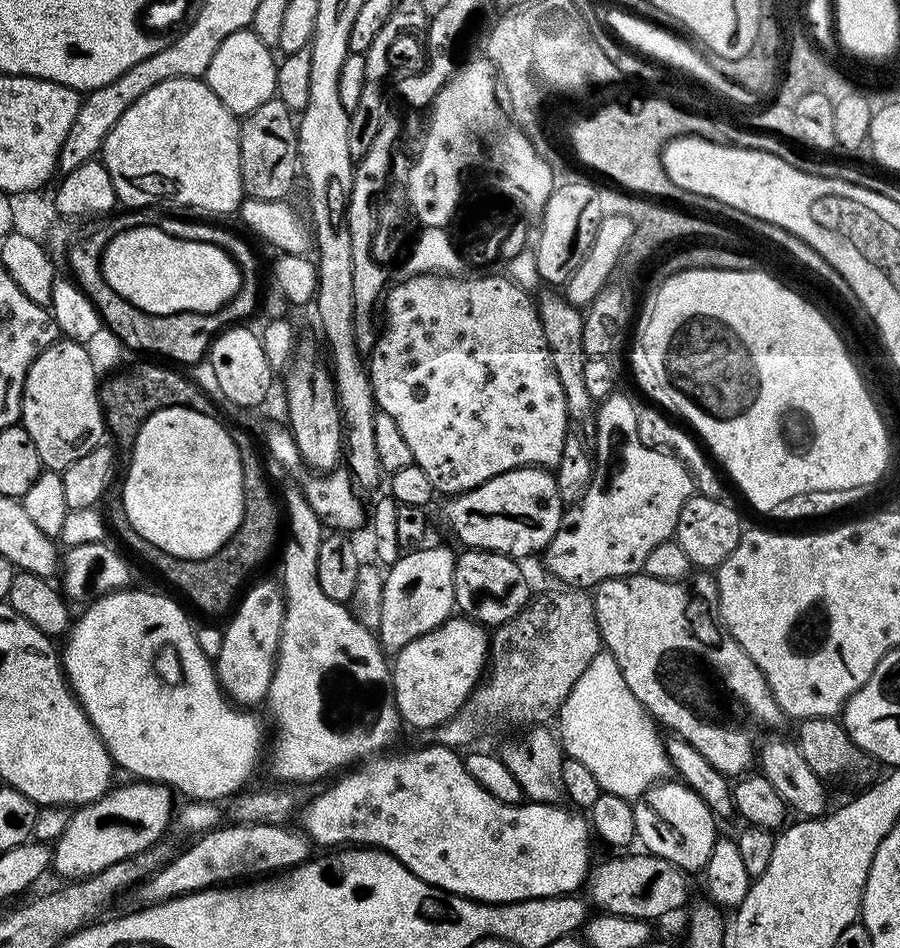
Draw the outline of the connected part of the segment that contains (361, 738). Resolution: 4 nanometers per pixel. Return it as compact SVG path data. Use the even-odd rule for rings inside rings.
M299 487L286 489L284 500L286 524L292 527L292 533L282 540L284 622L280 650L276 654L276 669L266 701L266 709L276 723L276 737L273 740L271 737L266 764L268 760L269 774L280 780L276 782L288 786L304 786L307 780L320 780L355 760L364 760L382 751L399 734L402 721L394 698L390 660L380 647L377 633L359 624L345 605L326 598L326 594L322 594L322 586L318 586L318 550L322 539L319 519L309 518L310 509Z

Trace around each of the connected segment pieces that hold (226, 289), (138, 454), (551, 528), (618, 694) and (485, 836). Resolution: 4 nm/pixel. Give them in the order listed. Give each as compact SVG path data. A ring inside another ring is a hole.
M144 223L138 228L131 228L125 232L117 232L116 236L105 246L104 252L101 254L101 274L104 275L106 282L115 293L120 294L126 302L130 302L140 312L147 313L150 316L164 316L174 315L179 312L217 312L221 307L231 303L232 299L235 298L236 292L242 285L242 269L237 264L232 256L226 250L222 250L218 245L208 244L202 241L188 241L183 240L178 235L173 234L171 231L163 232L160 228L151 228L151 223Z
M159 408L150 418L146 418L140 424L137 440L130 451L132 461L128 464L128 473L124 476L124 509L126 518L130 518L130 526L138 530L146 542L154 542L158 550L166 550L166 554L174 554L183 560L204 560L207 556L213 556L227 540L236 532L240 531L240 523L244 517L244 483L242 482L242 462L236 449L236 444L232 440L231 431L223 428L218 421L208 412L199 412L197 408Z
M547 468L506 470L506 474L498 474L482 482L482 486L453 495L449 500L452 501L444 508L444 520L448 523L449 530L464 543L465 549L481 548L487 552L510 556L517 562L524 556L543 553L550 546L554 534L558 534L558 526L566 511L566 506L558 494L555 475Z
M602 650L593 658L590 666L582 670L582 678L574 682L574 690L570 690L566 702L560 707L559 720L558 739L567 759L582 762L582 766L586 766L586 770L590 770L590 774L598 778L601 792L618 794L622 798L632 800L653 784L661 783L667 777L664 775L673 771L665 741L660 741L660 736L656 733L657 725L644 711L644 705L638 702L638 698L634 698L630 686L626 686L626 678L622 678L618 662L607 650Z
M437 744L415 746L409 752L396 752L393 756L380 756L377 760L368 760L357 772L348 772L337 784L332 784L316 801L309 803L303 809L304 825L302 831L313 845L325 844L328 850L337 846L367 846L388 852L395 860L400 860L418 878L422 878L435 888L465 896L468 900L478 900L482 904L509 904L530 898L546 898L547 896L566 896L577 891L576 887L583 885L588 879L590 863L588 864L588 836L590 824L584 820L579 811L560 804L534 804L521 802L507 804L499 801L493 794L487 792L471 777L464 765L459 751L443 748Z

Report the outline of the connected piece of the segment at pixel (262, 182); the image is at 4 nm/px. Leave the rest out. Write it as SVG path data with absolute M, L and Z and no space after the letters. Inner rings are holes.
M279 98L262 102L258 110L249 112L240 120L240 169L242 170L242 186L245 193L254 200L284 200L291 190L292 183L298 180L298 153L296 138L298 124L294 112Z

